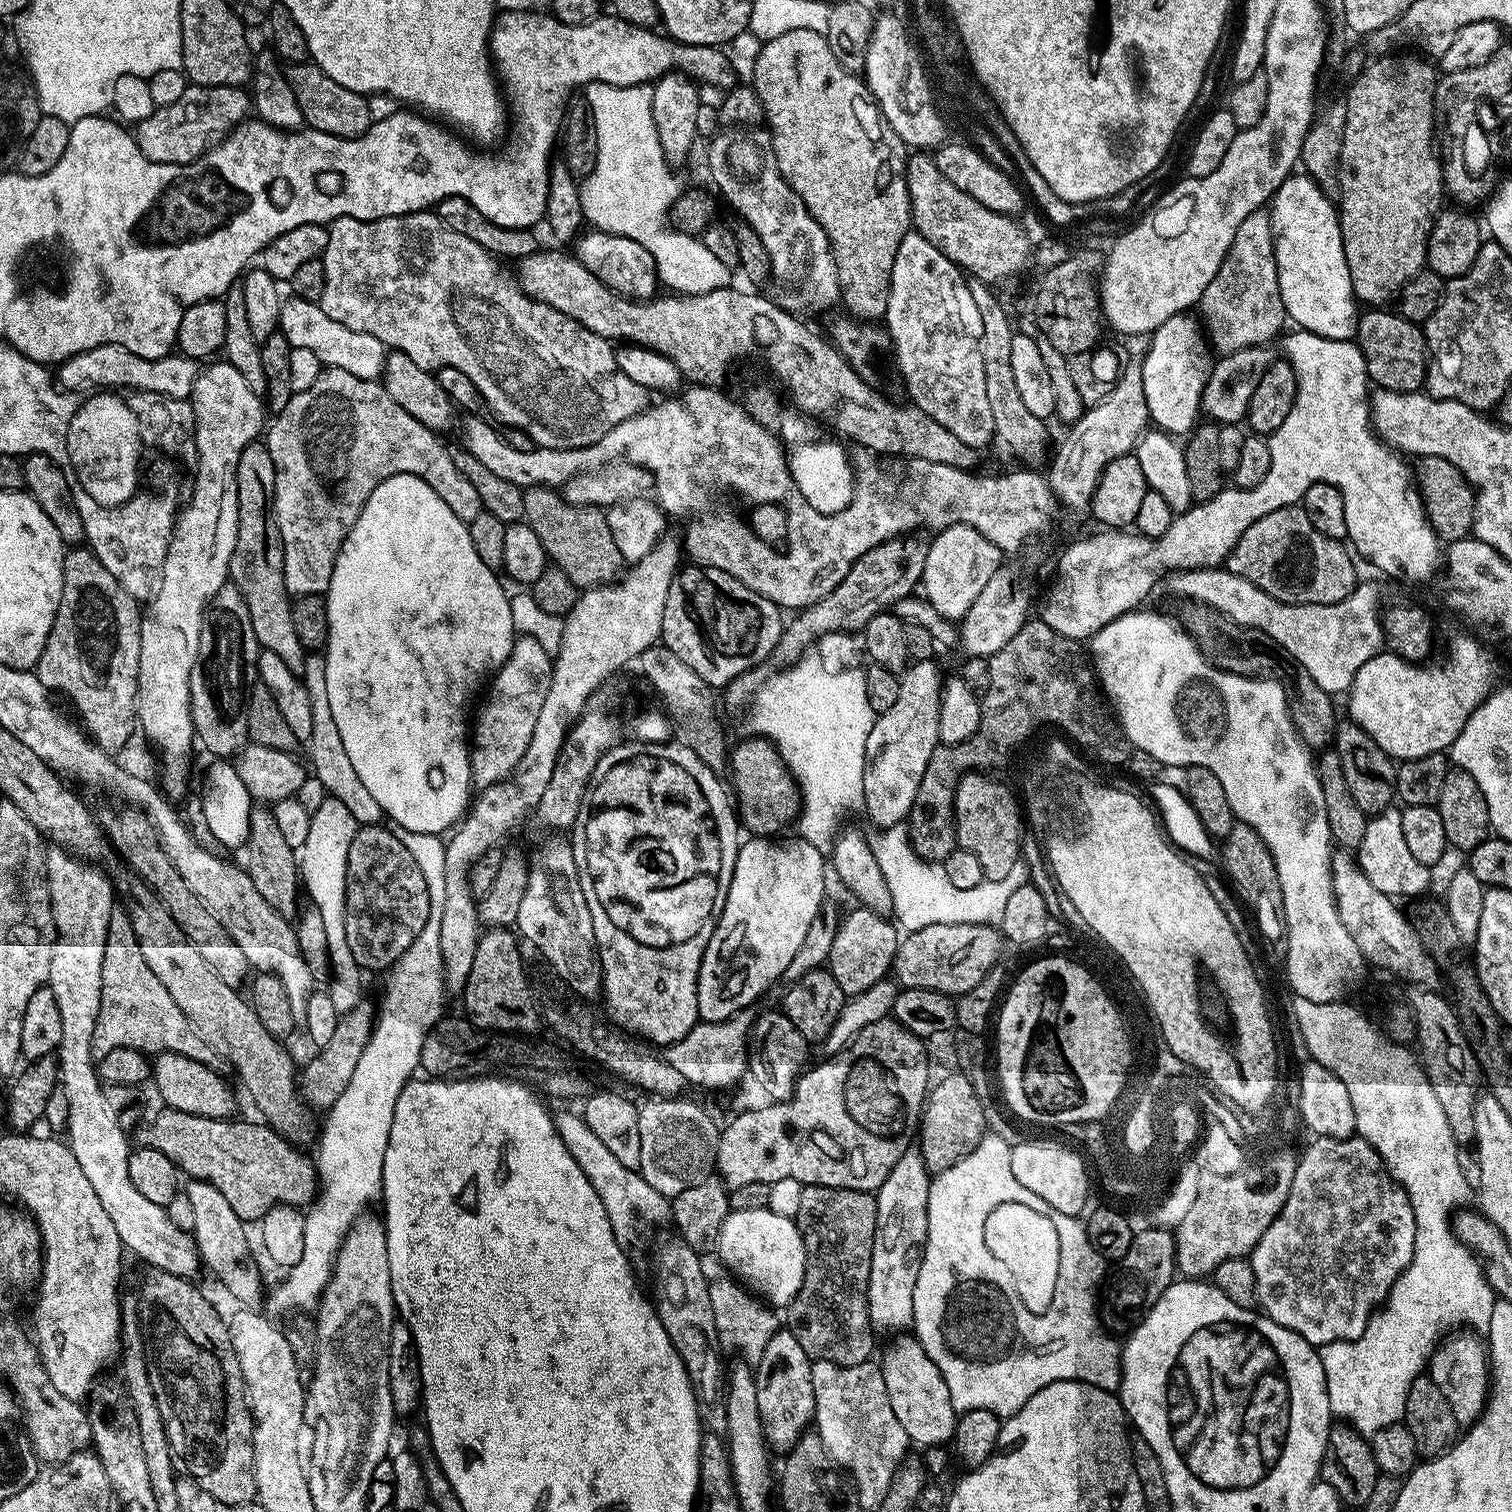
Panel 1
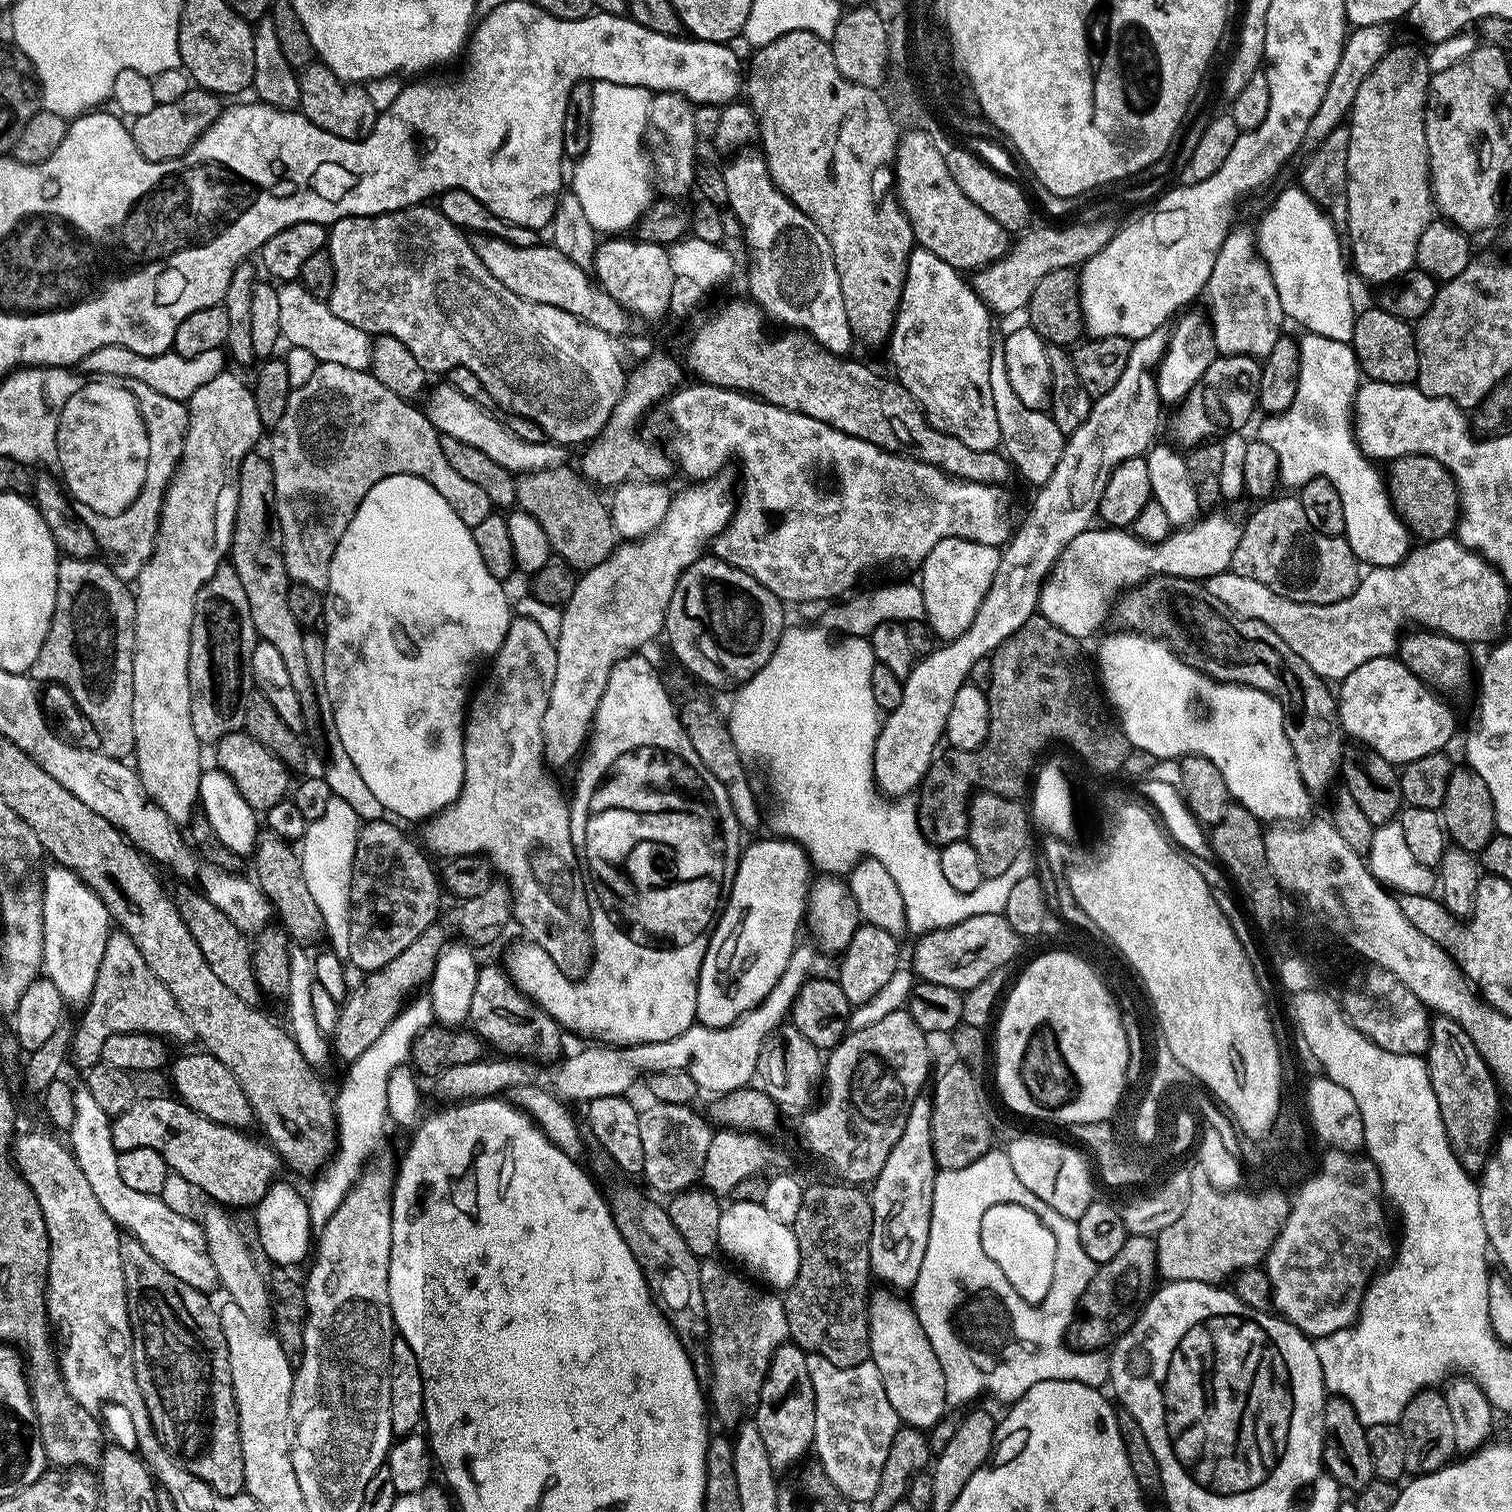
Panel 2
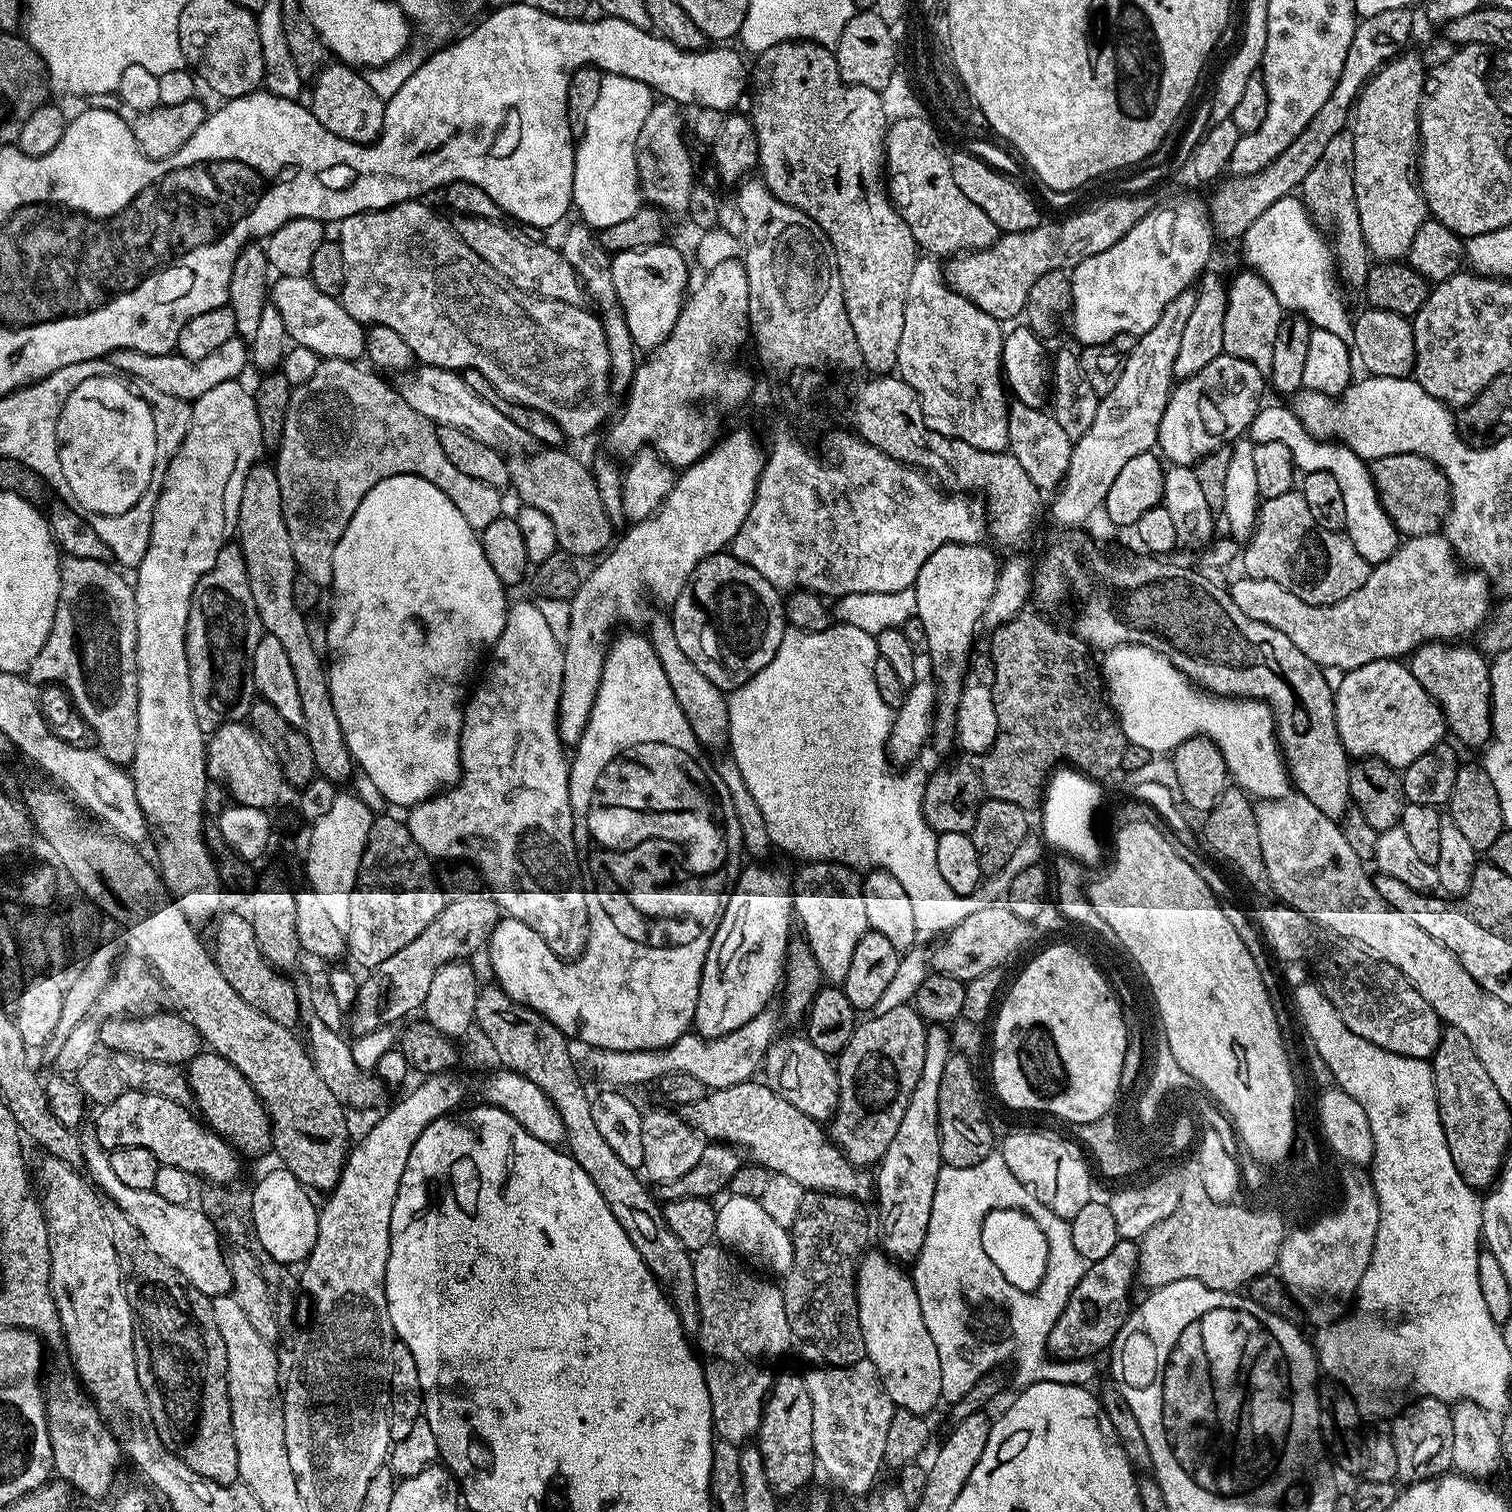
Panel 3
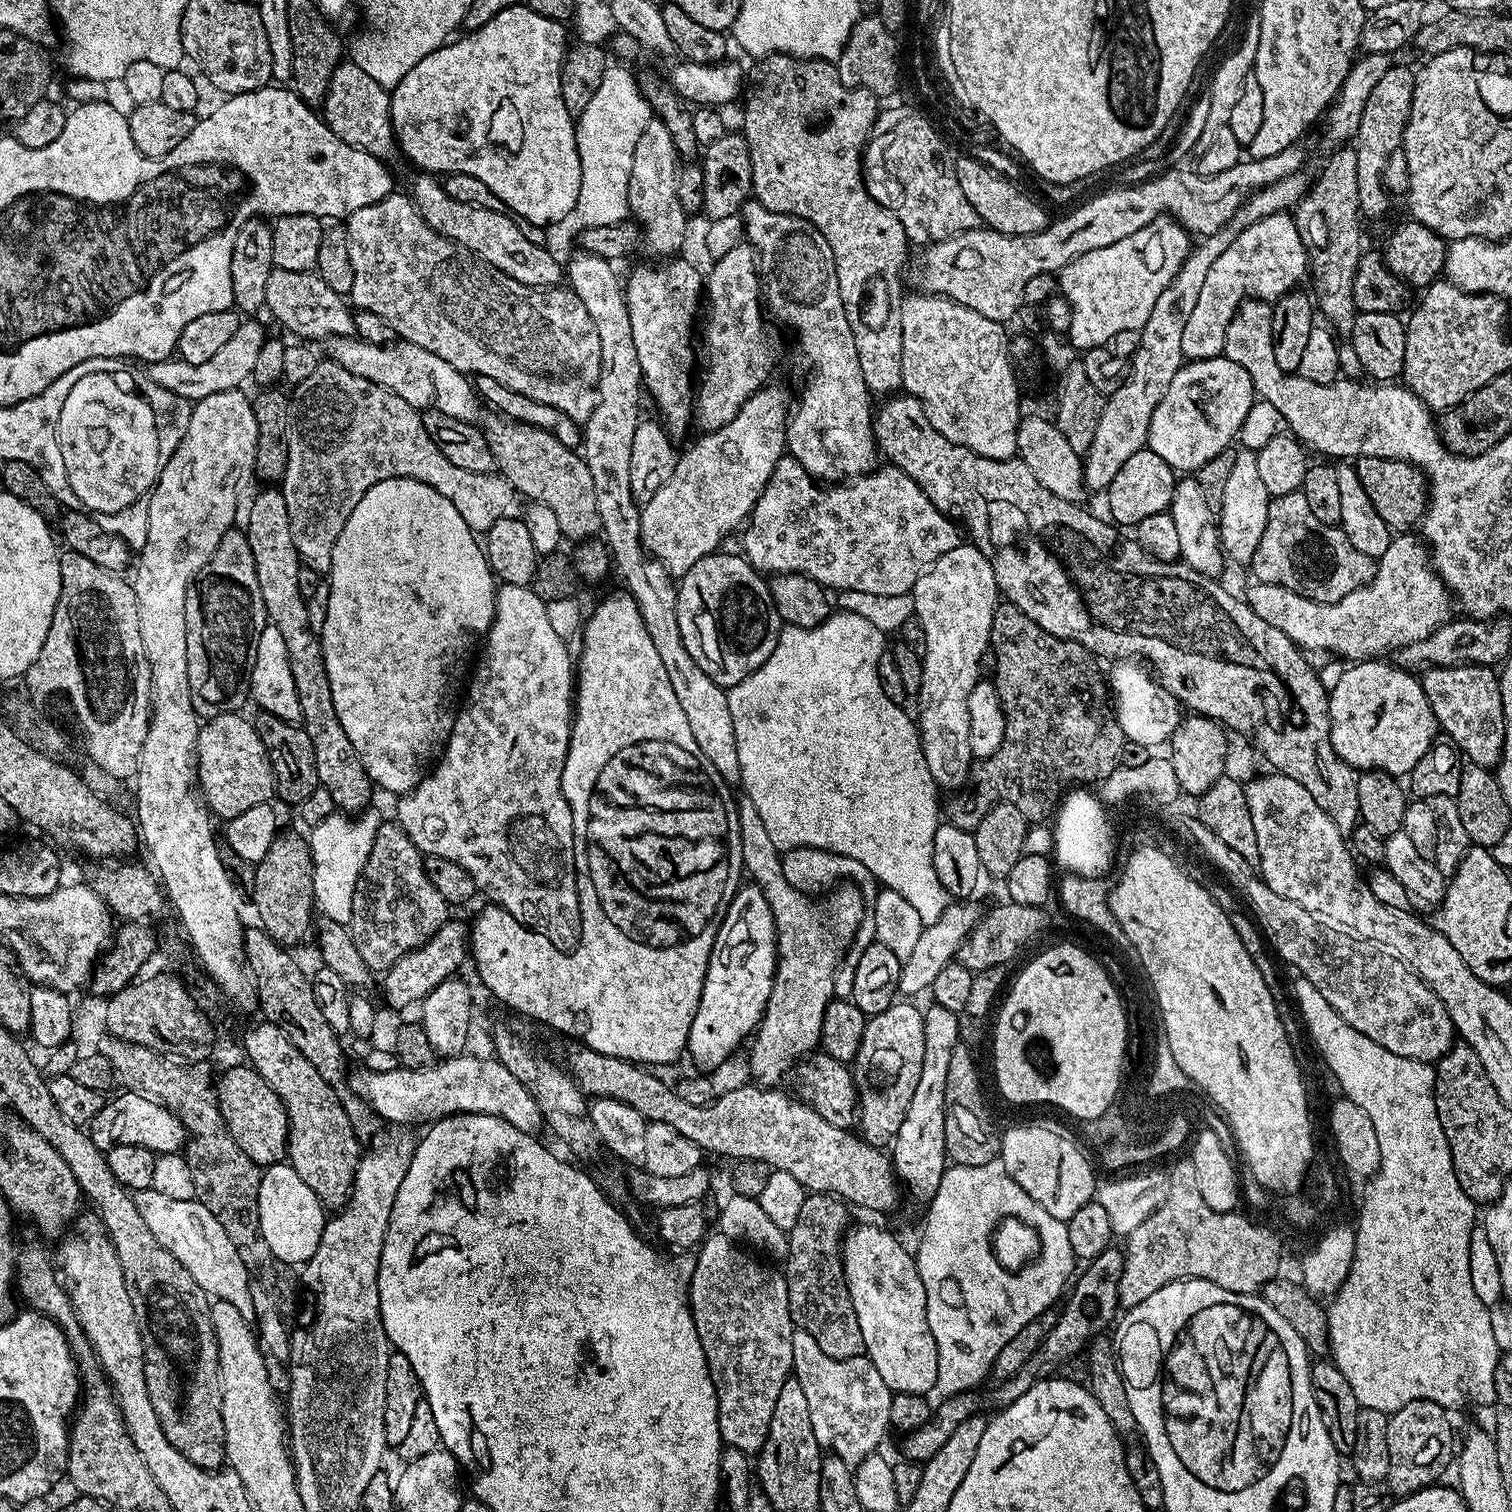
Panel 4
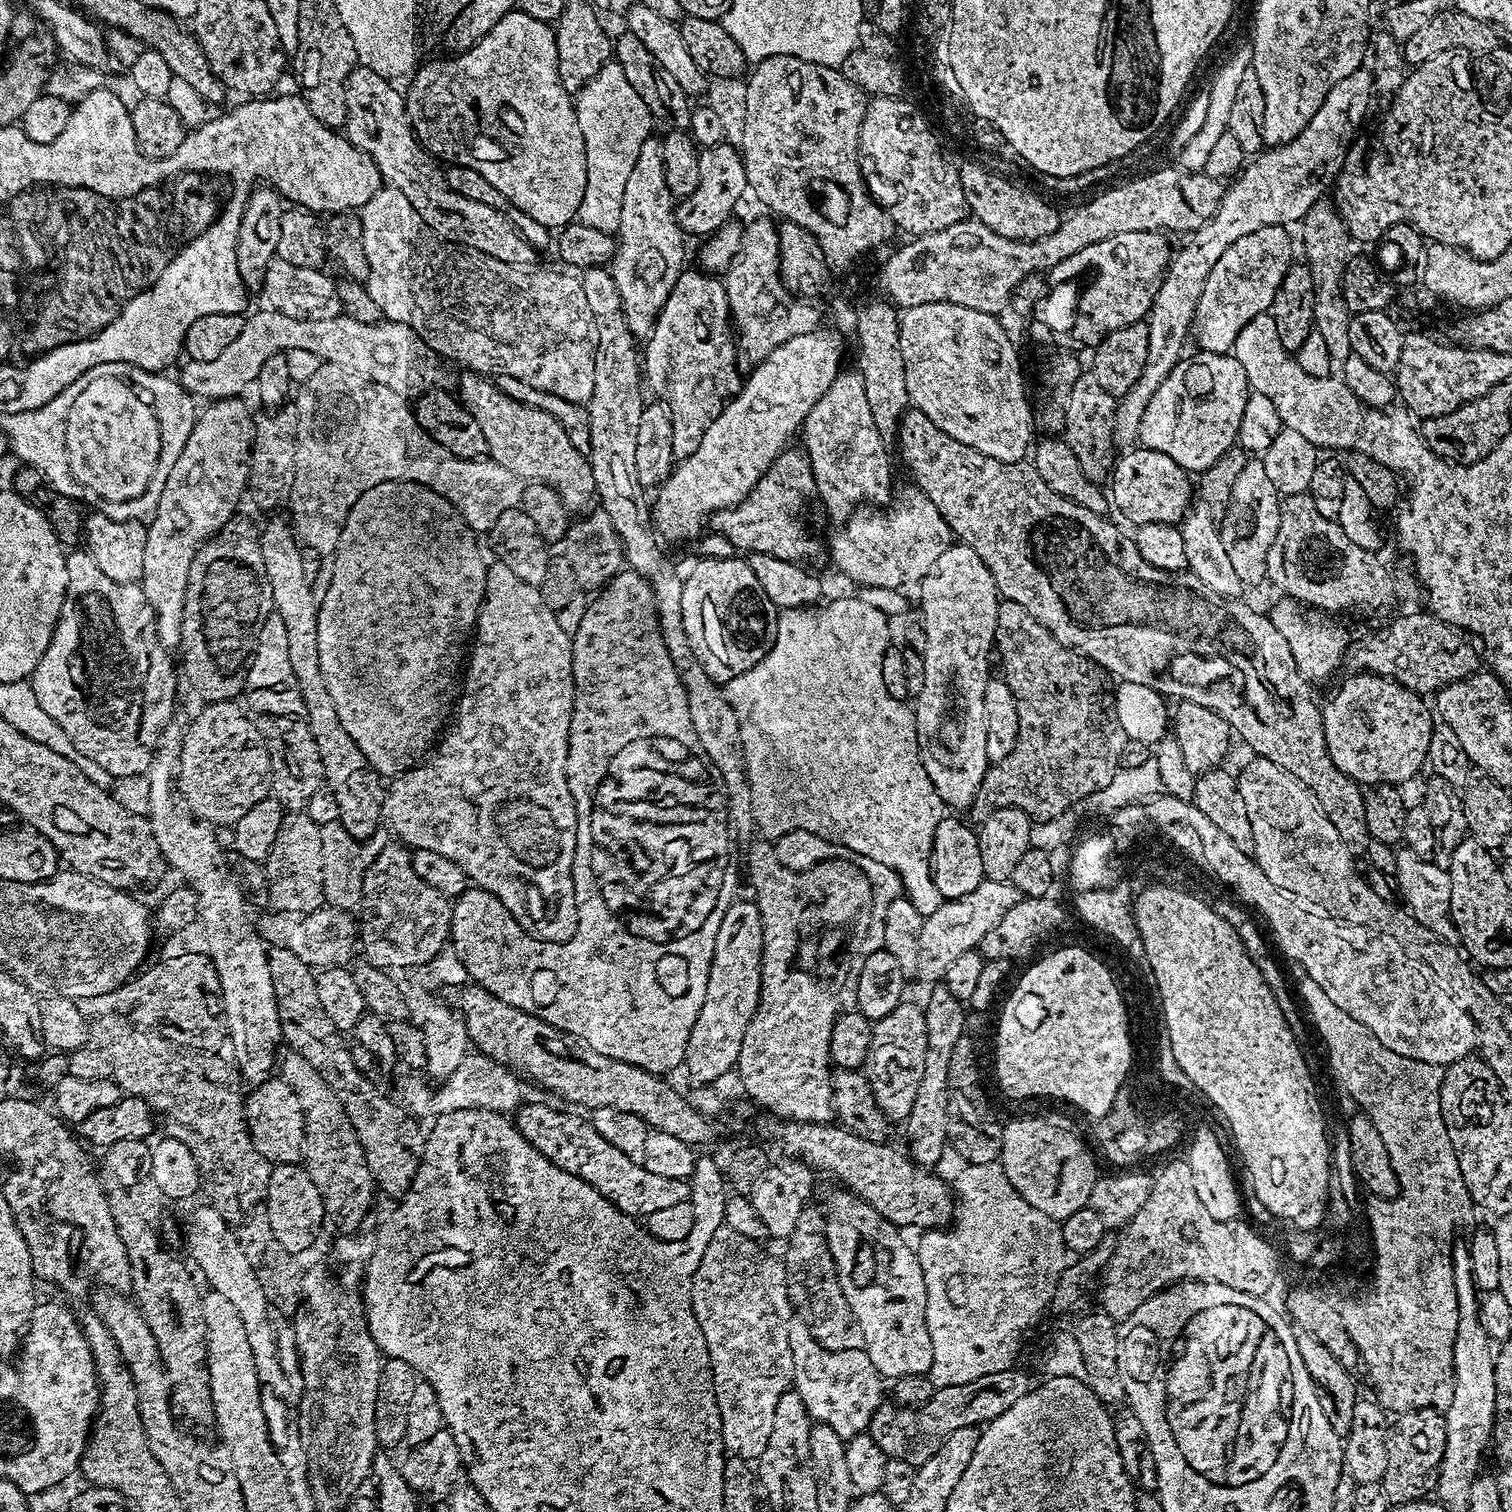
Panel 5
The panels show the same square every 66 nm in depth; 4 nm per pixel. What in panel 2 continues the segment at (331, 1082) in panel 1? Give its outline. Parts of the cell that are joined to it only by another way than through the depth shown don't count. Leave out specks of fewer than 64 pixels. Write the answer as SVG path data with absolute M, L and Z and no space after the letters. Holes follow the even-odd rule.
M434 922L393 961L367 973L362 978L364 980L357 987L353 987L341 1005L338 1026L332 1033L332 1048L336 1056L339 1055L346 1064L351 1064L381 1037L389 1022L403 1008L406 999L418 990L418 986L423 987L432 977L437 958L447 942L445 928L440 922Z

